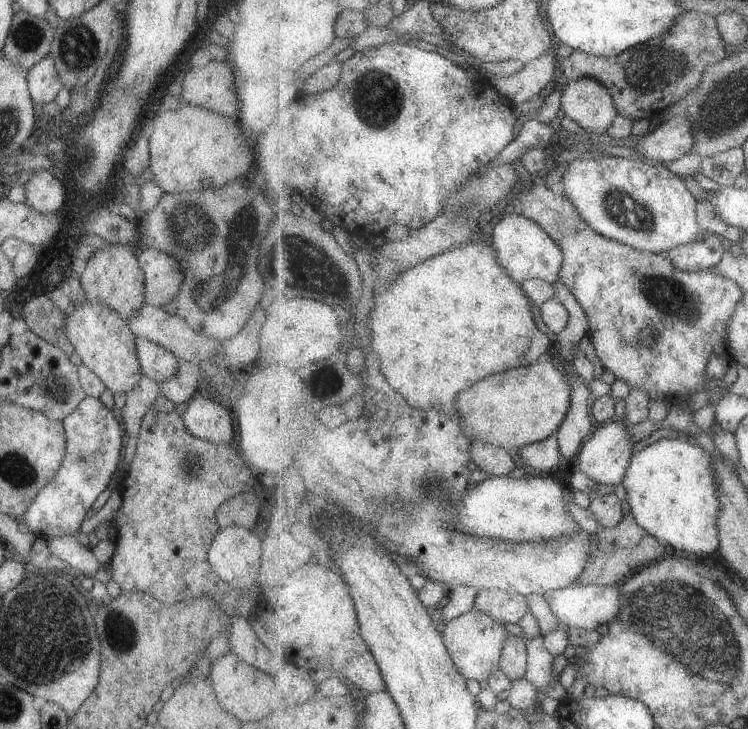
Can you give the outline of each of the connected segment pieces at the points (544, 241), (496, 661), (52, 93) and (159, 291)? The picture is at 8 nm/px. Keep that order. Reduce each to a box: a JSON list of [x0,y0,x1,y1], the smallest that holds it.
[[480,214,563,285],[441,609,511,684],[25,54,62,108],[136,248,185,307]]

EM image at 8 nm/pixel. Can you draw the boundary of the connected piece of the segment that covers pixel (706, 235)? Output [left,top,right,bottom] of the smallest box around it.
[668,230,728,272]

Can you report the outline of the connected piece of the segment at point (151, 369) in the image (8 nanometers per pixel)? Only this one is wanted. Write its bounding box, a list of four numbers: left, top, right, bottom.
[135,337,179,384]

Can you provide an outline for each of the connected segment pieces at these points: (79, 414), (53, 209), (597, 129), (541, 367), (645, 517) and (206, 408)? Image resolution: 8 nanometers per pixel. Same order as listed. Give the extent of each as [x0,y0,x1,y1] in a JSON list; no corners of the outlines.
[[17,395,125,540],[23,168,65,214],[561,76,619,139],[458,361,573,454],[622,439,722,557],[179,393,233,444]]

